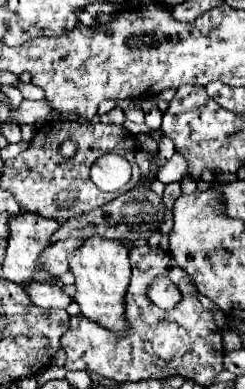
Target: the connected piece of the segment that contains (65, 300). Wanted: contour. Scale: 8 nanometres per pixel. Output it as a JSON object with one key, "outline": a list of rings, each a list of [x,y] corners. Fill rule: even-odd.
{"outline":[[[32,283],[28,289],[28,297],[32,299],[32,303],[36,303],[42,309],[66,309],[72,303],[72,297],[68,297],[58,285],[50,285],[50,283]]]}

